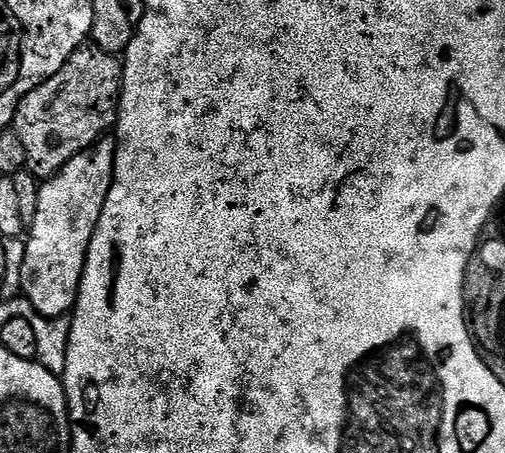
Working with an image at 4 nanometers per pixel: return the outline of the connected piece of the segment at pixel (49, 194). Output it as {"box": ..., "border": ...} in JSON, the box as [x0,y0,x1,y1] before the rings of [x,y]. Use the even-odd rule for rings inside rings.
{"box":[18,134,118,318],"border":[[[107,134],[93,144],[88,150],[76,154],[61,170],[49,180],[41,181],[36,202],[36,218],[28,226],[30,241],[26,244],[26,253],[22,256],[22,265],[18,268],[18,280],[22,283],[21,295],[42,316],[56,318],[74,311],[74,303],[78,300],[78,287],[84,274],[88,246],[92,242],[92,234],[100,222],[100,214],[104,210],[104,202],[110,193],[114,181],[114,155],[118,145],[113,135]]]}

